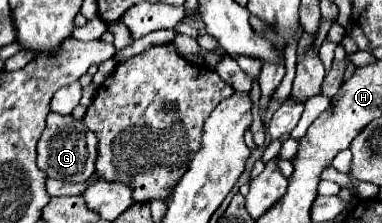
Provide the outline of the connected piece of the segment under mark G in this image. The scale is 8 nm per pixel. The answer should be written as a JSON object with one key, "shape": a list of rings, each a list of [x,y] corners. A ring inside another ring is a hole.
{"shape":[[[50,112],[46,118],[46,130],[42,132],[42,138],[38,142],[38,166],[46,170],[48,178],[56,180],[72,180],[72,182],[84,182],[88,180],[96,170],[96,158],[98,158],[98,140],[96,134],[84,128],[82,120],[74,120],[70,114],[54,114]],[[64,132],[70,132],[68,138],[64,138]]]}

